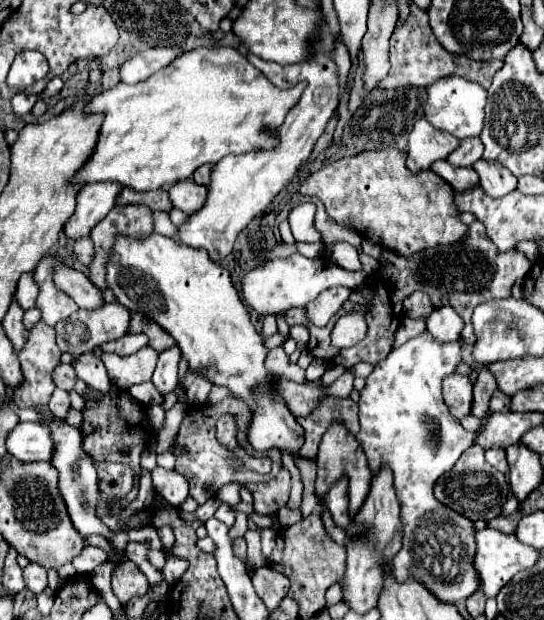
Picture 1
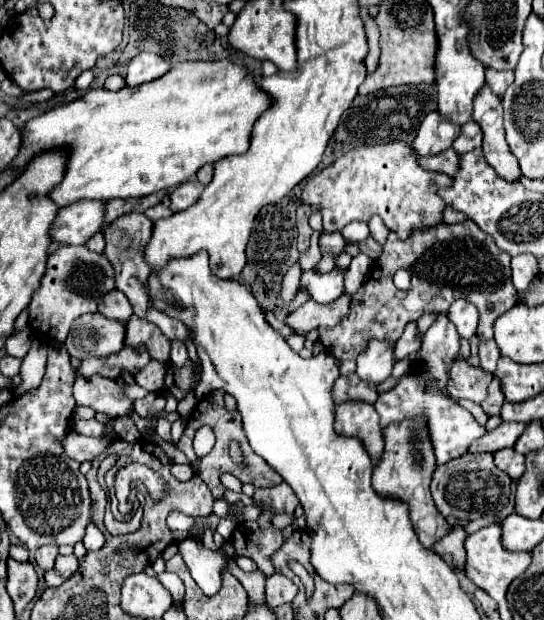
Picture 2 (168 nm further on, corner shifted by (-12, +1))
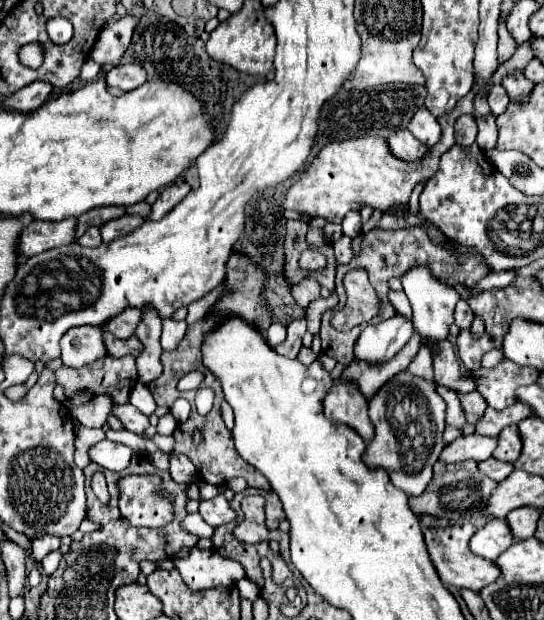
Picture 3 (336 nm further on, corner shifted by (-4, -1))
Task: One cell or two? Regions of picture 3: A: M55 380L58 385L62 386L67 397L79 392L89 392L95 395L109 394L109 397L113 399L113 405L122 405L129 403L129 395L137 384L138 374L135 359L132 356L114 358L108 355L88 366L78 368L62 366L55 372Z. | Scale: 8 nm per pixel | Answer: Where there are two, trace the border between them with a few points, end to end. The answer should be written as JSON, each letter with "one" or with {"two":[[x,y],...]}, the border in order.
{"A":"one"}

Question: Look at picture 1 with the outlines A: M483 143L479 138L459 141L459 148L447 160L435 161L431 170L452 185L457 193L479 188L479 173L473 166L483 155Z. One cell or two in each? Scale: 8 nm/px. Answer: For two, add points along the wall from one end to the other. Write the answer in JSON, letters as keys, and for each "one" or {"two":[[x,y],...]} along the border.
{"A":{"two":[[447,159],[456,166],[470,166],[472,168]]}}

